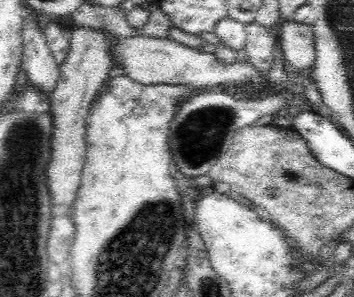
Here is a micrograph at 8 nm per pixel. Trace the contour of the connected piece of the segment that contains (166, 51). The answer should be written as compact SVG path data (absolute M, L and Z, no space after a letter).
M136 36L120 38L113 47L111 56L114 65L120 65L123 75L141 84L187 85L194 90L204 87L214 87L227 81L252 81L263 77L259 71L246 59L236 59L234 63L220 63L214 53L204 52L185 46L168 38Z

